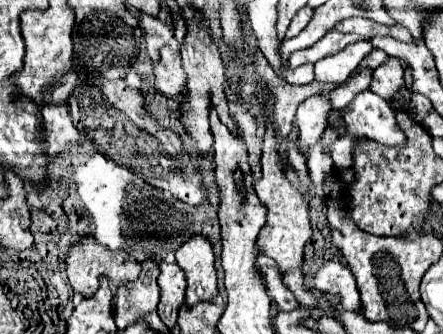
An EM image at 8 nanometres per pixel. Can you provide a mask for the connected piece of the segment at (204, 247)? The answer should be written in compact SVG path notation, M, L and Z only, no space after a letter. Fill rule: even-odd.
M197 235L175 251L177 265L185 271L187 293L185 305L197 305L201 301L213 301L217 295L217 273L211 243Z

